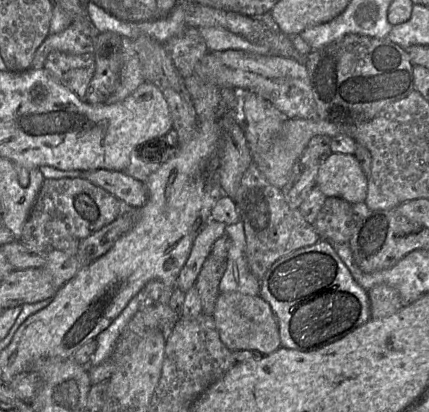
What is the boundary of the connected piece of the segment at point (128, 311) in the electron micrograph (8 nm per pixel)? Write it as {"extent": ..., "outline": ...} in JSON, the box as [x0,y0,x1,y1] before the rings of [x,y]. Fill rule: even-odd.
{"extent":[90,296,139,366],"outline":[[[134,296],[120,315],[95,337],[97,348],[90,360],[92,366],[99,365],[111,356],[119,335],[138,310],[139,302],[137,296]]]}

